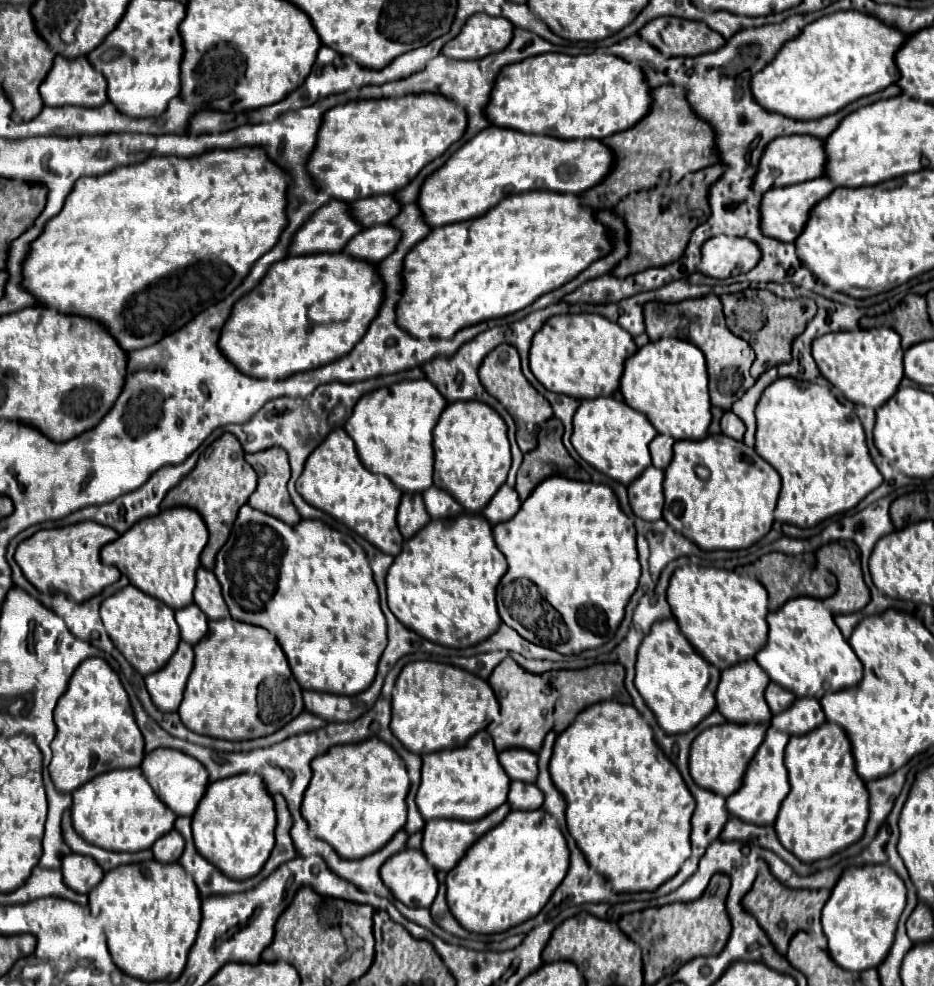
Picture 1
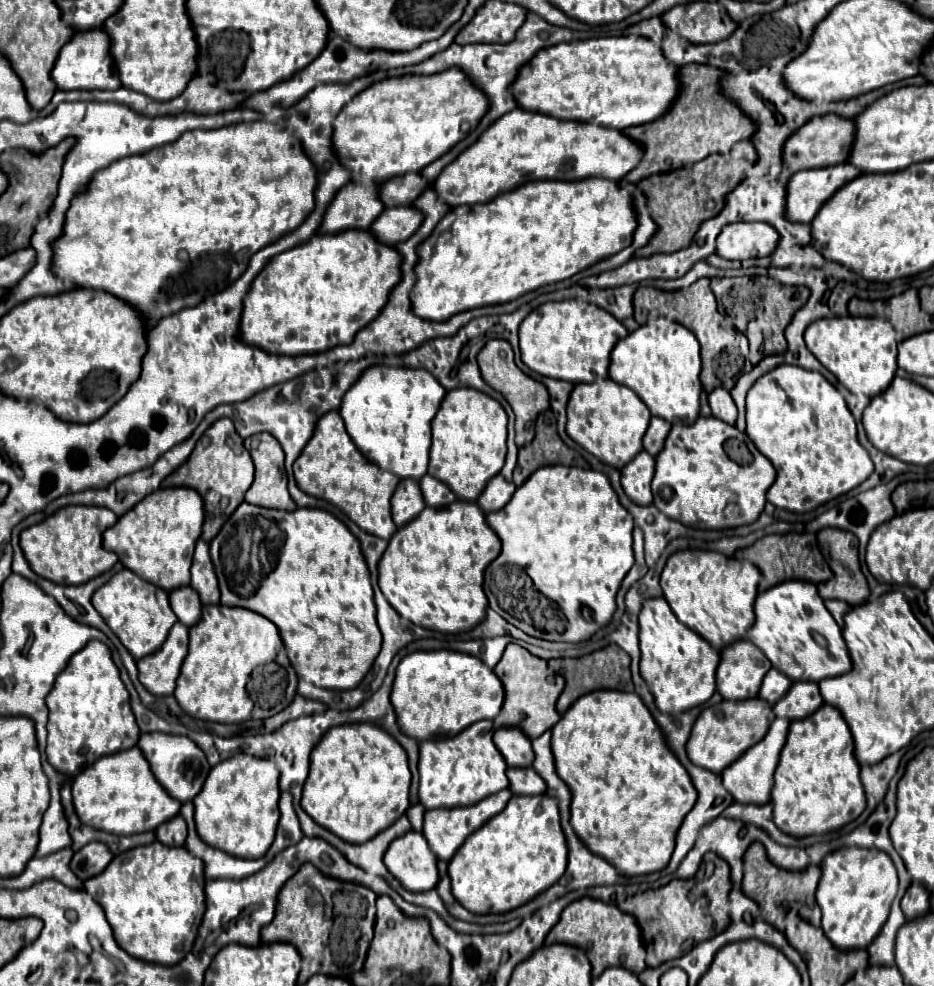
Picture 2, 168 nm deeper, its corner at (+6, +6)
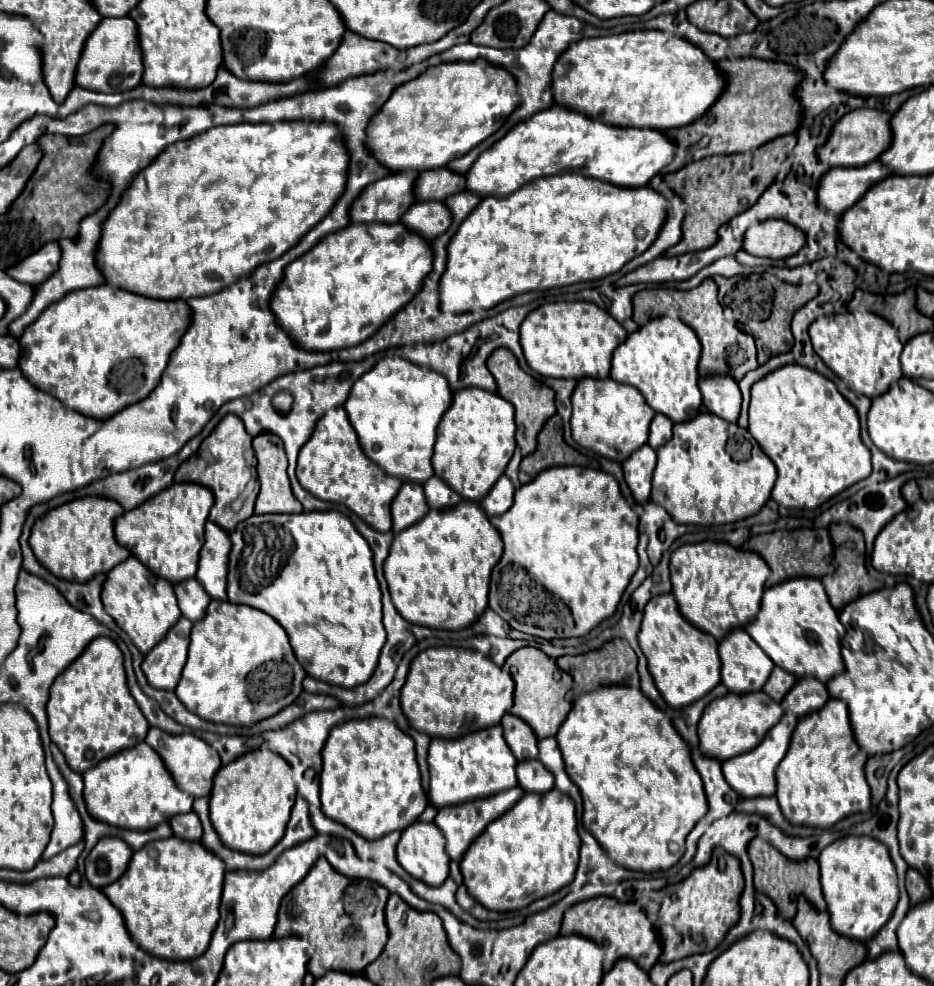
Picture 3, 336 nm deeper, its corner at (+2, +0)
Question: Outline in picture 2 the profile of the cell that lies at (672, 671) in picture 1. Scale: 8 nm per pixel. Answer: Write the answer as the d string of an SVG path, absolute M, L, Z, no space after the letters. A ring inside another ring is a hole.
M663 597L643 603L639 613L641 675L663 713L679 713L705 703L715 691L715 671L719 653L701 635L679 623Z

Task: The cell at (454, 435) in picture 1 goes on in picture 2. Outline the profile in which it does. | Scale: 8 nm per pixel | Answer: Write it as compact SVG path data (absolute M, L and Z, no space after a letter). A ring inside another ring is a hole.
M453 389L445 395L433 419L433 445L429 455L429 473L451 487L457 499L475 501L487 481L495 477L507 453L507 413L489 395L477 389Z

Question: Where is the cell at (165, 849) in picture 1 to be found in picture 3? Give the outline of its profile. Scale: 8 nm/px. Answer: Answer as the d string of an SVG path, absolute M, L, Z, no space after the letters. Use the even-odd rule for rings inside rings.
M193 811L187 815L175 815L175 819L169 821L173 835L185 839L185 841L199 841L201 839L201 823Z

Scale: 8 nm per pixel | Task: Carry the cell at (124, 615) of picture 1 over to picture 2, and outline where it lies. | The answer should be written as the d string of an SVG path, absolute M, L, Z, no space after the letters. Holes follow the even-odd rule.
M121 569L105 585L101 585L93 593L93 605L135 659L141 659L157 651L167 639L169 629L177 621L169 605L167 591L163 591L161 587L155 587L153 583L139 579L139 575L135 575L129 569Z

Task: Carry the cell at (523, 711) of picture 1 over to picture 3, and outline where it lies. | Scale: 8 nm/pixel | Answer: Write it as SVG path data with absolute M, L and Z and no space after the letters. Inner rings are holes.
M535 647L517 649L515 653L509 655L505 663L513 671L513 681L515 681L515 703L511 707L511 713L523 719L533 729L537 739L557 735L561 723L571 711L571 705L565 701L565 695L571 689L571 675L563 673L551 657L547 657Z

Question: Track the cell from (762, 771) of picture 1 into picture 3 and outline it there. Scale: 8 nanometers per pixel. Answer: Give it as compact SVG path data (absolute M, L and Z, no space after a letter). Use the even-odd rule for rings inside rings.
M783 715L781 723L777 723L767 733L767 739L763 739L763 743L759 743L759 747L755 747L755 751L747 753L747 755L739 755L739 759L729 759L727 763L723 763L723 775L725 775L727 783L741 797L753 799L753 797L773 797L775 795L775 769L789 749L789 741L791 741L791 733L793 733L795 725L797 725L797 719L791 719L791 715Z

